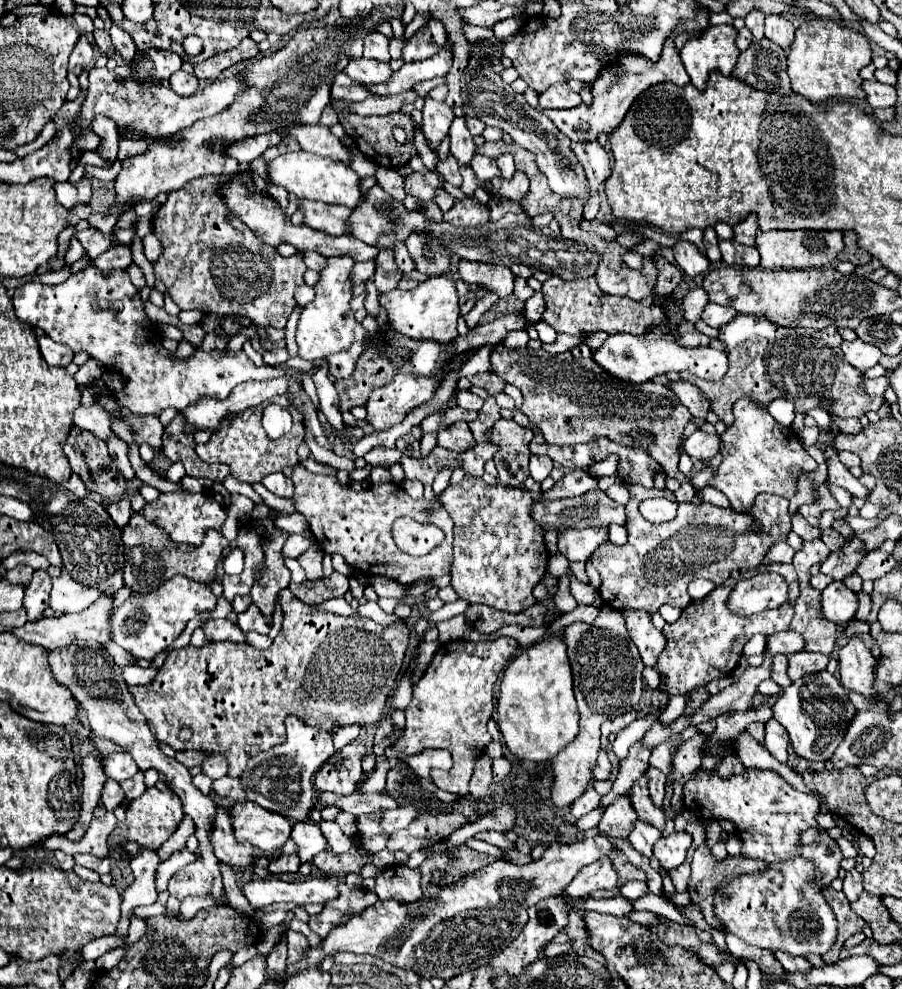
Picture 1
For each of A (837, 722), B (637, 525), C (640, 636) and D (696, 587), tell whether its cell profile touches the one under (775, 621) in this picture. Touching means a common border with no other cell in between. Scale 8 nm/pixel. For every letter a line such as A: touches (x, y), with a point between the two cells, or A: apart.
A: apart
B: touches (753, 569)
C: touches (663, 649)
D: touches (706, 596)

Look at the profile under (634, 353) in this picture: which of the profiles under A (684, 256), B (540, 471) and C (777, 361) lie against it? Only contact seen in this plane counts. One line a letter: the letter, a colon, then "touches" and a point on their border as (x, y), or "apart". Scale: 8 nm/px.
A: apart
B: apart
C: touches (707, 379)

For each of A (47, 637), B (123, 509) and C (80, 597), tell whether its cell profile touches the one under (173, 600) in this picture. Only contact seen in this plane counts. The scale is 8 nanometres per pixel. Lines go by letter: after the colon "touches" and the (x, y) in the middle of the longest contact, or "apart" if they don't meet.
A: touches (108, 623)
B: apart
C: apart

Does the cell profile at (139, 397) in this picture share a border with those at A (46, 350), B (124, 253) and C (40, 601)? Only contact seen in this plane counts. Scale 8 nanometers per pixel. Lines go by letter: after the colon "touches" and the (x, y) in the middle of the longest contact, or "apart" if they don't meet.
A: touches (60, 343)
B: touches (109, 273)
C: apart

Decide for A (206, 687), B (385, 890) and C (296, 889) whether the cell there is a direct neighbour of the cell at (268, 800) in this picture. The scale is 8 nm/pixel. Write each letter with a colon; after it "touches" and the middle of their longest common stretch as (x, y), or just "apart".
A: touches (286, 735)
B: apart
C: apart

